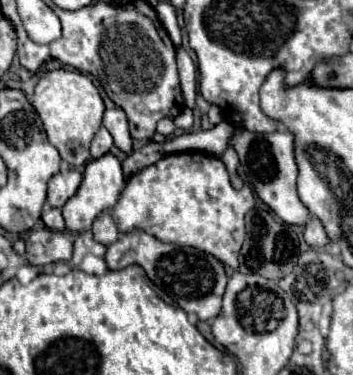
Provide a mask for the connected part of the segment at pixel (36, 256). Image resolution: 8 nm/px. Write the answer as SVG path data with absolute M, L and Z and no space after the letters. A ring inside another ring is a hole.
M47 228L33 230L25 240L25 258L33 266L45 266L59 260L71 260L73 240L67 234L51 232Z

